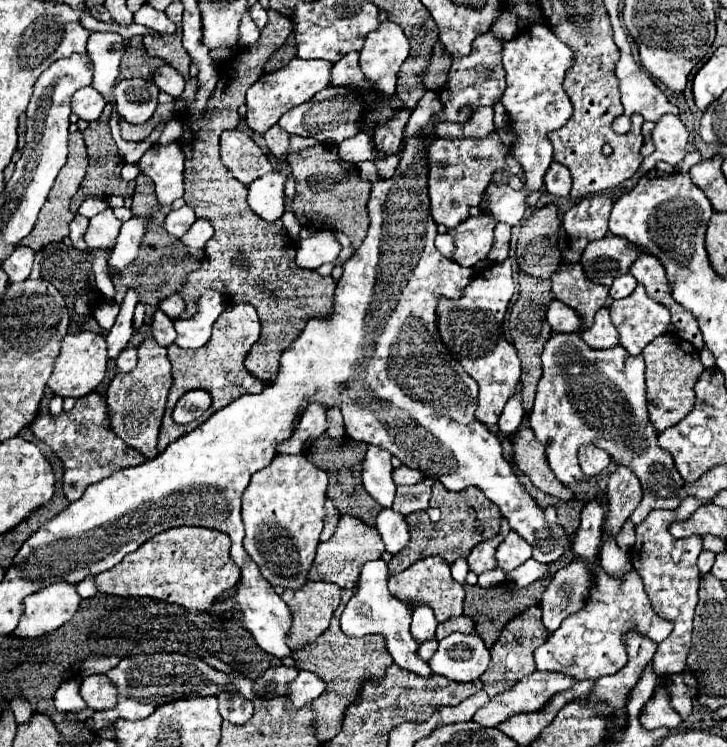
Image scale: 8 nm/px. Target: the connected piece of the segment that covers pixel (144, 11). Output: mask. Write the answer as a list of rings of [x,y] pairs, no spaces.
[[[144,4],[138,12],[136,12],[136,24],[144,24],[148,28],[154,28],[160,34],[174,34],[176,32],[176,24],[168,20],[168,16],[156,8],[152,8],[150,4]]]

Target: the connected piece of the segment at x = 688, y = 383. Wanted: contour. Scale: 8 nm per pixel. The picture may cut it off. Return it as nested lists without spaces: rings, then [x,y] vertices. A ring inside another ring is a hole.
[[[662,334],[654,338],[642,350],[646,362],[646,388],[648,388],[648,412],[650,422],[658,432],[678,424],[694,406],[694,384],[704,372],[698,350],[690,346],[690,342],[680,340],[676,334]],[[682,346],[682,348],[680,348]]]

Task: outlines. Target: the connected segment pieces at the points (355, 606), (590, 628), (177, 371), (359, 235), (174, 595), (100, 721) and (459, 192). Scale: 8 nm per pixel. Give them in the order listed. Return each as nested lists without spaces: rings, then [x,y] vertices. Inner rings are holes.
[[[372,560],[366,562],[360,574],[358,592],[348,600],[344,612],[342,612],[342,632],[346,632],[350,638],[360,638],[366,634],[382,634],[386,638],[388,652],[392,654],[394,662],[400,668],[406,668],[410,672],[430,676],[430,666],[420,660],[416,654],[418,644],[410,636],[410,608],[396,600],[388,592],[388,564],[384,560]]]
[[[600,566],[594,570],[596,584],[586,600],[586,606],[574,616],[566,618],[562,626],[548,636],[548,640],[534,650],[534,660],[538,670],[548,672],[566,672],[576,680],[598,680],[602,676],[614,674],[626,666],[628,654],[622,642],[622,636],[628,630],[638,630],[640,634],[662,642],[672,632],[672,622],[656,616],[650,606],[650,600],[644,592],[642,580],[636,570],[628,572],[626,578],[612,578]]]
[[[234,304],[228,306],[218,320],[212,326],[212,338],[196,350],[184,350],[176,344],[168,346],[168,360],[172,364],[172,388],[170,388],[170,396],[166,402],[166,412],[162,418],[162,428],[158,434],[158,452],[164,452],[164,448],[174,442],[176,438],[188,434],[190,430],[194,430],[200,422],[208,420],[214,412],[222,410],[224,406],[228,406],[232,400],[244,396],[244,394],[256,394],[262,392],[264,384],[258,382],[246,368],[244,368],[244,358],[250,352],[250,346],[258,340],[260,336],[260,320],[256,316],[254,306],[250,304]],[[190,390],[206,390],[212,396],[212,406],[204,412],[204,416],[200,416],[198,420],[186,424],[186,426],[178,426],[172,420],[172,410],[176,406],[176,402],[180,400],[180,396],[184,396]]]
[[[318,144],[288,154],[288,166],[296,182],[296,196],[292,200],[294,216],[304,228],[330,228],[346,234],[356,250],[366,238],[368,232],[368,210],[366,202],[370,196],[370,184],[362,182],[358,168],[350,162],[344,162],[336,146]]]
[[[178,526],[146,540],[118,566],[96,576],[98,590],[114,596],[150,596],[190,610],[208,610],[218,594],[232,588],[240,568],[230,556],[230,538],[212,528]]]
[[[160,652],[160,654],[148,654],[148,656],[126,656],[118,662],[116,668],[112,668],[108,672],[108,676],[118,686],[120,700],[118,700],[118,706],[114,710],[96,712],[92,716],[92,720],[94,720],[92,730],[100,730],[104,726],[110,726],[110,722],[114,722],[114,718],[126,718],[126,720],[146,718],[162,702],[170,702],[176,698],[188,698],[190,694],[214,696],[218,690],[222,690],[222,686],[226,690],[232,690],[232,682],[234,682],[236,690],[242,692],[244,698],[248,698],[248,700],[258,698],[258,694],[254,694],[254,690],[252,690],[252,680],[248,680],[246,676],[224,674],[224,672],[214,670],[212,666],[204,664],[202,660],[188,658],[188,656],[176,654],[176,652]]]
[[[498,132],[486,138],[460,138],[460,140],[434,140],[426,152],[428,158],[428,196],[430,212],[436,224],[456,228],[470,216],[470,208],[480,204],[480,198],[490,184],[492,176],[506,170],[508,146],[500,140]]]

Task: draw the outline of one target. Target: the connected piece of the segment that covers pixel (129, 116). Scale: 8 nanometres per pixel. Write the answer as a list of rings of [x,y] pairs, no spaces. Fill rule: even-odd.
[[[132,78],[116,84],[116,110],[130,124],[146,122],[156,110],[158,92],[152,90],[152,84],[150,90],[144,90],[144,82],[148,80]],[[152,92],[156,92],[156,96]]]

